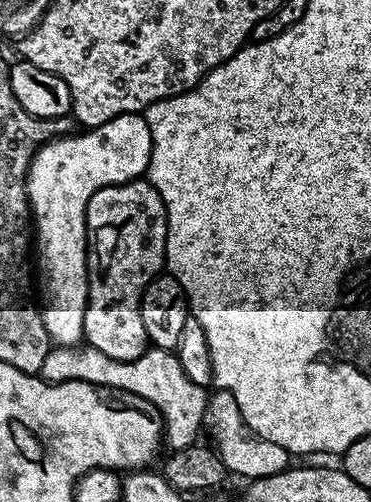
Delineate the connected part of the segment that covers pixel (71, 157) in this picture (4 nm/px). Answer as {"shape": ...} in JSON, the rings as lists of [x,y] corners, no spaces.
{"shape":[[[133,113],[131,115],[119,115],[102,125],[91,129],[81,130],[81,135],[69,133],[63,137],[57,137],[44,144],[43,147],[36,149],[36,154],[32,157],[32,163],[28,167],[28,177],[26,186],[28,189],[28,206],[30,208],[31,218],[34,220],[34,247],[40,250],[40,271],[44,274],[44,303],[42,310],[44,312],[44,324],[48,329],[49,340],[56,345],[76,345],[84,339],[84,314],[88,304],[88,226],[86,225],[86,208],[90,197],[103,187],[113,187],[119,183],[128,183],[132,179],[139,179],[148,170],[148,162],[152,156],[152,138],[150,137],[150,125],[143,114]]]}

